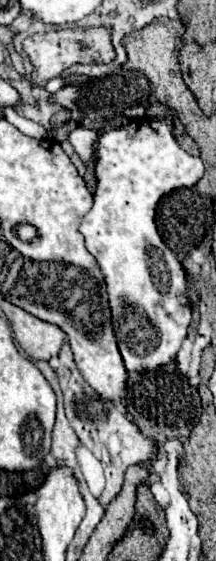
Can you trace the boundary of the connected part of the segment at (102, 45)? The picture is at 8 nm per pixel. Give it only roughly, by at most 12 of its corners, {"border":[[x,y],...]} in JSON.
{"border":[[56,29],[24,39],[32,87],[72,65],[116,59],[112,29]]}

